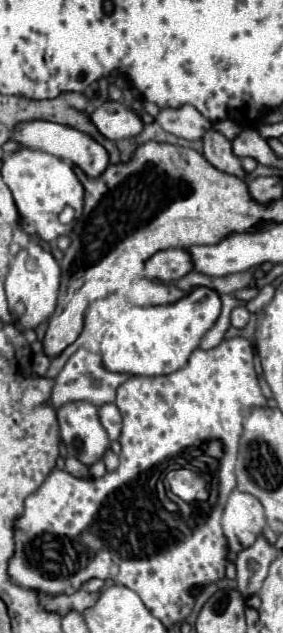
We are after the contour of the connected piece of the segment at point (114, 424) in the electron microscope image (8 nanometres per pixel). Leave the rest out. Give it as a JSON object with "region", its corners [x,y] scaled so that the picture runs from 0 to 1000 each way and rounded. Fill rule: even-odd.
{"region":[[[399,637],[350,643],[350,662],[385,684],[385,694],[392,697],[420,694],[420,687],[428,687],[428,652]]]}

